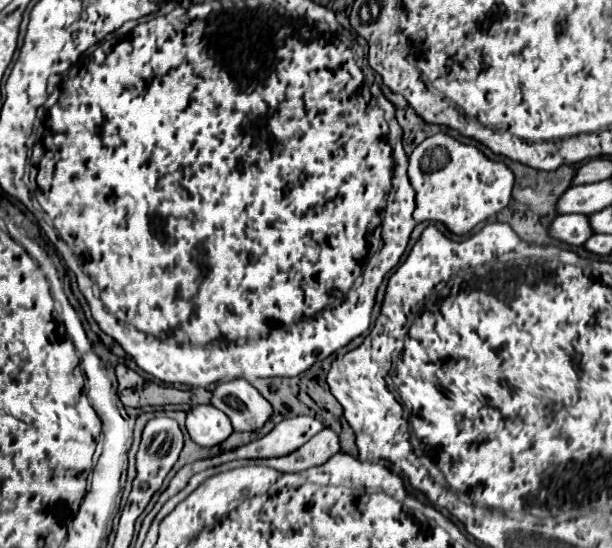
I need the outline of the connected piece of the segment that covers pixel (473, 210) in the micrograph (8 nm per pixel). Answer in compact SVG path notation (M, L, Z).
M436 133L422 141L410 155L408 179L416 191L416 223L442 223L454 235L468 235L478 223L502 211L514 187L514 175L504 163L494 163L476 147Z

